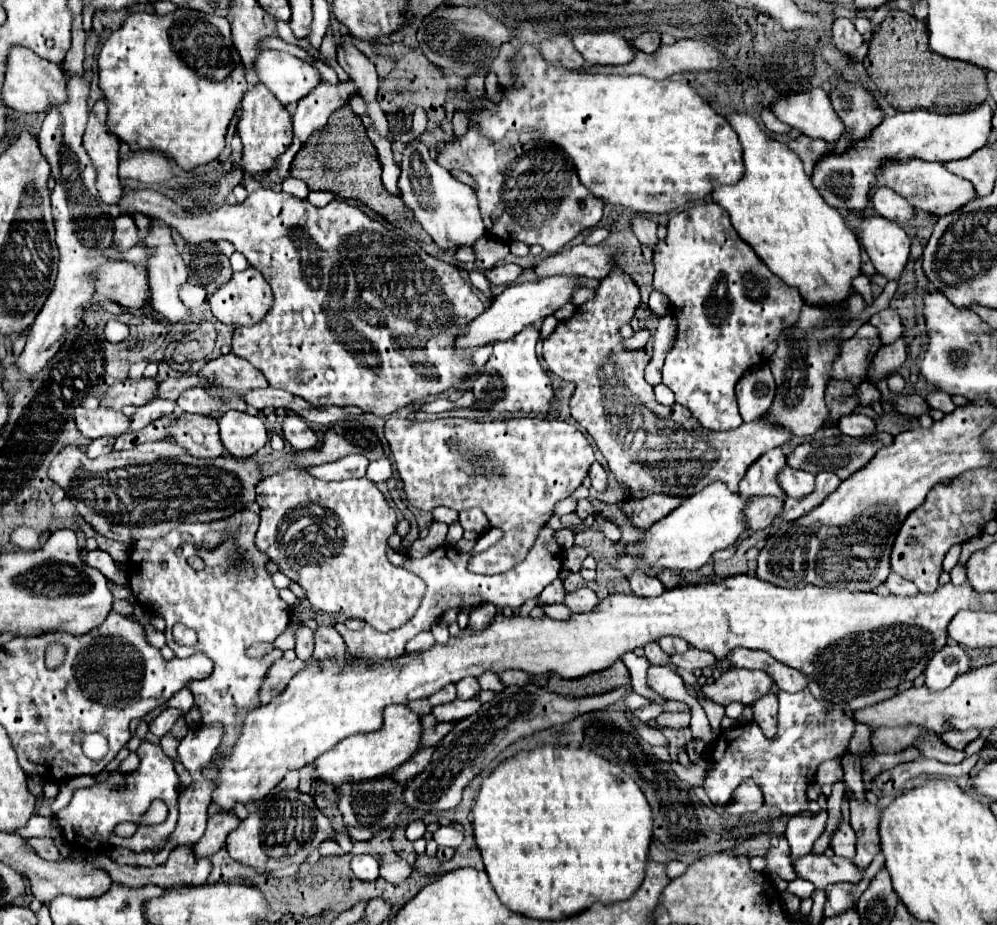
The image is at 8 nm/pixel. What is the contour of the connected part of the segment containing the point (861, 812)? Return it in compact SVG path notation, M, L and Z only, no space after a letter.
M854 796L850 800L850 826L856 832L856 856L852 858L854 864L860 868L868 868L872 858L880 852L880 810L876 806L862 806Z

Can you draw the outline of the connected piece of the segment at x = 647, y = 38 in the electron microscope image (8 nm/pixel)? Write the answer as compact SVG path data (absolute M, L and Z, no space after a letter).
M642 32L632 38L632 44L636 50L652 54L652 52L656 52L656 48L660 48L660 34L658 32Z

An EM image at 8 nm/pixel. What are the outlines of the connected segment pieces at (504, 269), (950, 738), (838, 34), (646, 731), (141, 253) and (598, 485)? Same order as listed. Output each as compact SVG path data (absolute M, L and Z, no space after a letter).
M500 264L500 266L496 266L496 268L486 270L484 276L486 276L492 284L504 284L504 286L508 286L508 284L512 284L520 274L522 274L522 268L520 268L520 266L516 266L516 264Z
M972 728L972 730L968 730L968 732L946 732L944 736L940 734L940 738L948 744L948 746L952 746L952 748L956 748L956 750L964 750L972 740L976 740L980 736L980 730L978 728Z
M836 18L832 28L832 40L840 52L848 54L856 62L862 62L868 54L868 44L848 18Z
M638 722L640 726L636 728L638 732L640 732L640 736L648 742L648 744L652 744L652 746L668 746L668 740L664 738L664 734L660 732L660 730L656 730L656 728L648 728L648 726L644 726L642 722Z
M142 242L136 244L136 248L130 248L128 252L118 252L116 248L108 248L108 250L104 250L104 254L108 258L114 258L114 260L126 260L132 264L142 264L142 266L148 264L148 250Z
M594 462L588 476L592 478L592 486L594 486L598 492L606 492L606 490L608 490L608 476L606 476L606 470L602 468L602 464Z

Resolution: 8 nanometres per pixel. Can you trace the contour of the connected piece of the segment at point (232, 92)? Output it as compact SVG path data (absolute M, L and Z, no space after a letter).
M178 8L172 14L130 14L128 20L110 34L100 56L100 90L108 104L108 128L122 142L136 150L156 150L170 154L182 170L192 170L212 162L224 148L226 128L234 116L244 90L248 90L244 66L230 36L230 22L192 8Z

